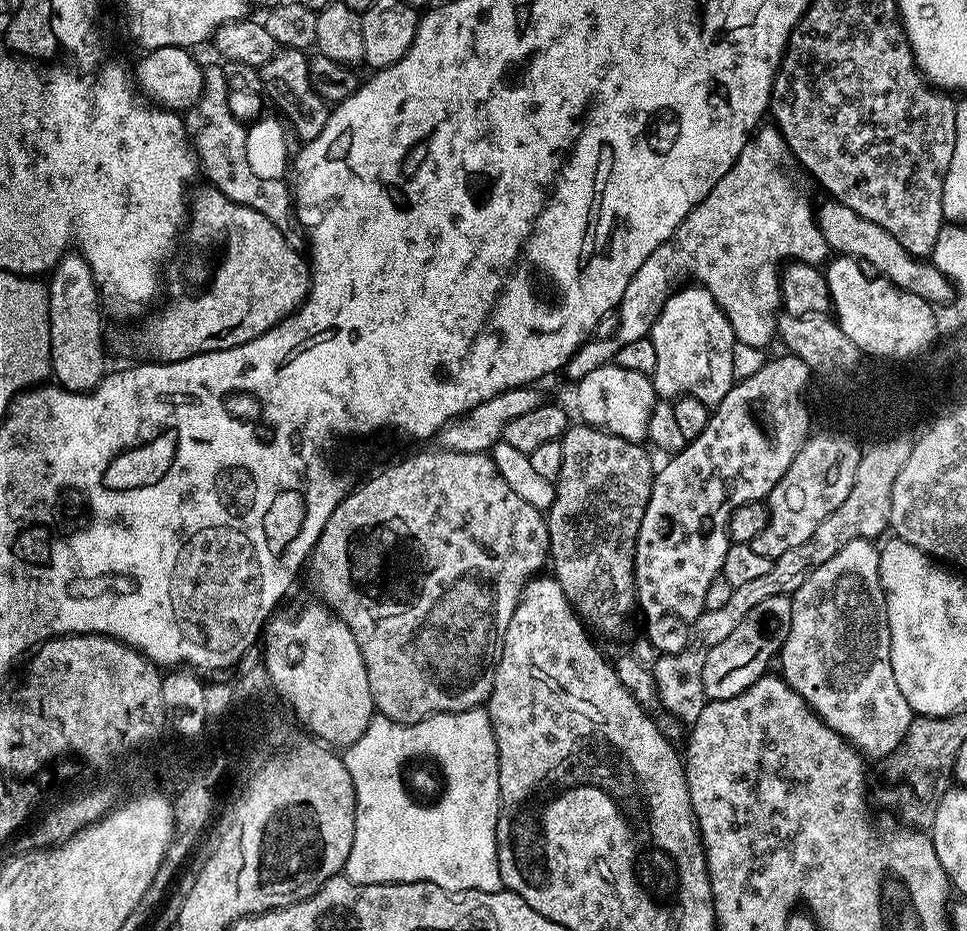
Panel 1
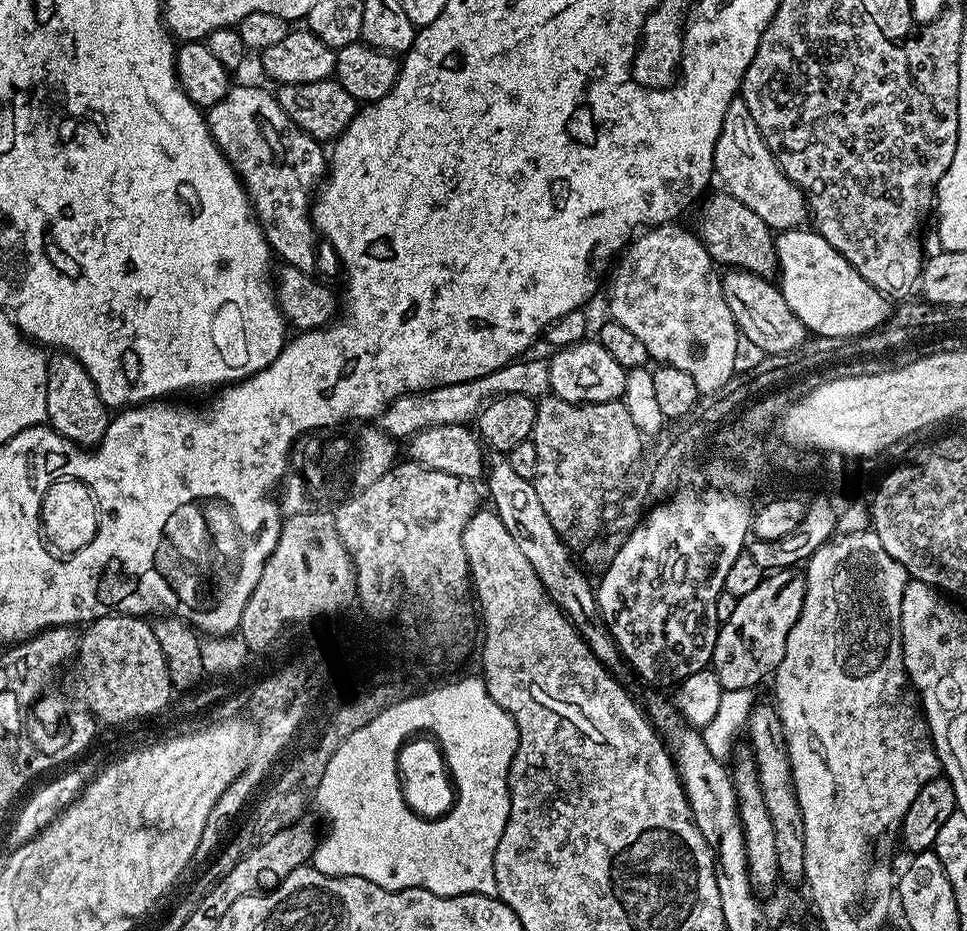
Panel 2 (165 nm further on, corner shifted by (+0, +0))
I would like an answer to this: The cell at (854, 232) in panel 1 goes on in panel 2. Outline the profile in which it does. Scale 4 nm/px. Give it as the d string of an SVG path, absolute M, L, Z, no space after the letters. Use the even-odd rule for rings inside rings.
M742 98L732 100L726 110L726 118L722 118L722 130L714 146L712 166L715 179L724 183L721 184L723 191L738 198L742 206L750 206L750 210L754 210L754 214L758 214L758 218L762 218L768 228L800 228L803 220L809 219L808 201L804 199L804 192L797 184L790 182L790 178L786 178L778 166Z

